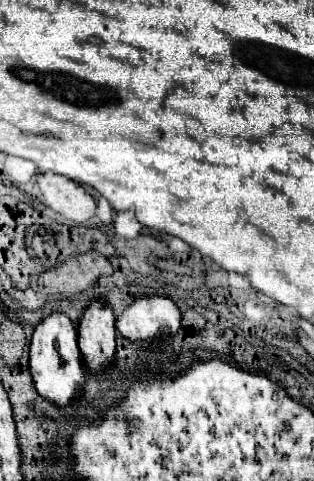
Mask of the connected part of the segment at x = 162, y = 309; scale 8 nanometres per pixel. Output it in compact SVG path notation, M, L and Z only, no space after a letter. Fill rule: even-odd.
M138 297L116 317L116 329L132 341L150 341L152 337L172 335L180 329L180 311L168 297Z

